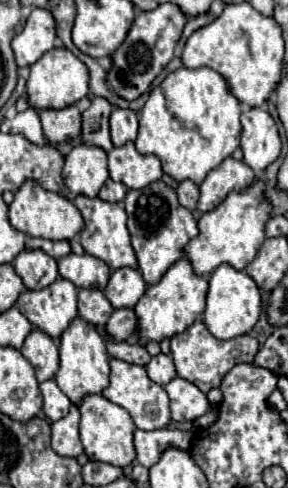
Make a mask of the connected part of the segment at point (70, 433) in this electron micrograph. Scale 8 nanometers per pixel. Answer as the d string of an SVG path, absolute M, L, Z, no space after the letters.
M73 404L69 414L51 426L51 448L59 456L77 458L83 452L83 444L79 440L79 408Z

